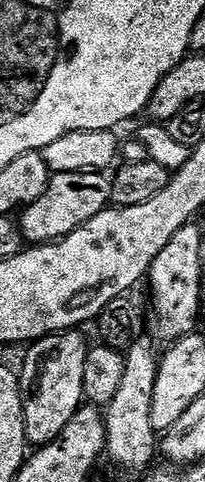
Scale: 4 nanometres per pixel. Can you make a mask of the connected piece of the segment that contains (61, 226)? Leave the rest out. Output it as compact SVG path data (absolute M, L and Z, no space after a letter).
M63 172L53 174L47 184L47 192L39 196L30 206L26 206L19 214L21 235L26 243L33 246L43 246L47 242L58 242L66 238L75 228L87 224L99 212L103 212L110 205L110 179L101 172Z

